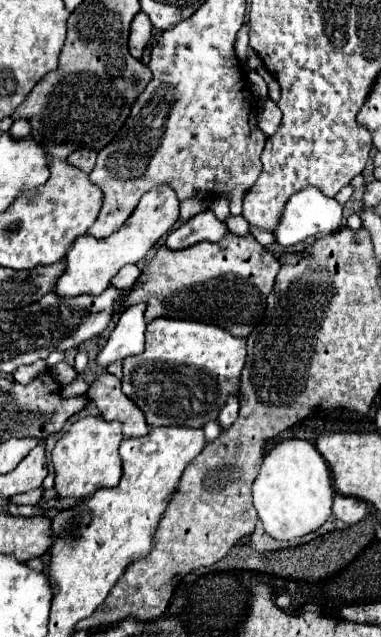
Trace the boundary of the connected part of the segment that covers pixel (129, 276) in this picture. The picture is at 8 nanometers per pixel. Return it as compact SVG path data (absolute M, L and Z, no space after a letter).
M126 265L126 267L122 267L120 269L120 273L112 279L112 285L114 287L118 287L118 289L128 289L128 287L132 287L134 285L134 281L136 281L136 277L140 275L140 267L138 265Z

